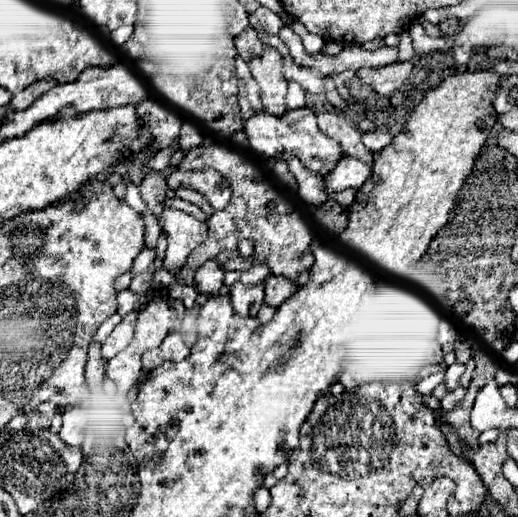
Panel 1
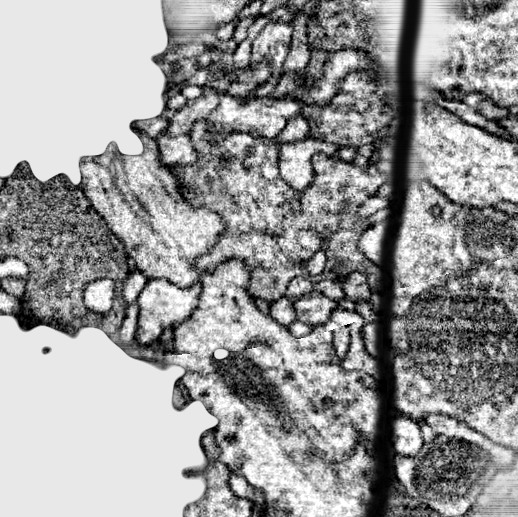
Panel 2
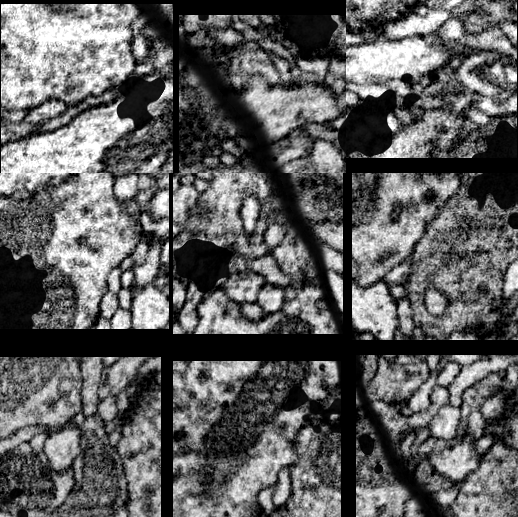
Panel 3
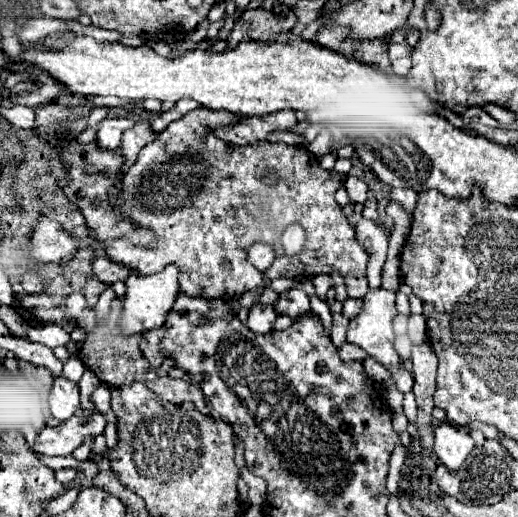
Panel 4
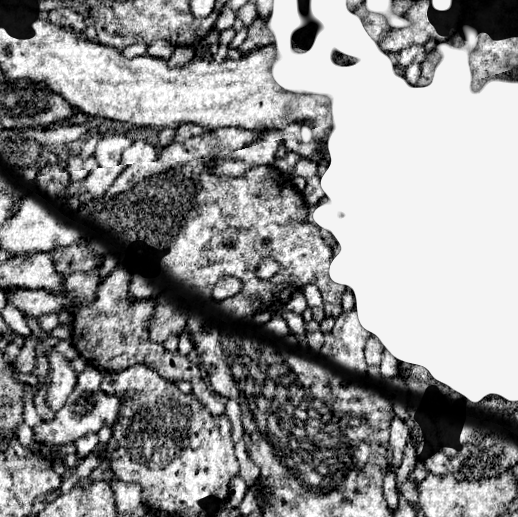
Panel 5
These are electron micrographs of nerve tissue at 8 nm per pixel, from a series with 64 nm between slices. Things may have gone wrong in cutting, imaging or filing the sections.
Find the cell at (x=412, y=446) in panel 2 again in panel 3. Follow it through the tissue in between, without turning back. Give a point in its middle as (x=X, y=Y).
(x=63, y=446)

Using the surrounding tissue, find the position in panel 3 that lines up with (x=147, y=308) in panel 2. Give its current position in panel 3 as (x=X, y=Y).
(x=391, y=313)

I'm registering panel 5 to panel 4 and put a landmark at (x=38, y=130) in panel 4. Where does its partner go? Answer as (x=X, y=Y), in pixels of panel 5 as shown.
(x=42, y=148)

